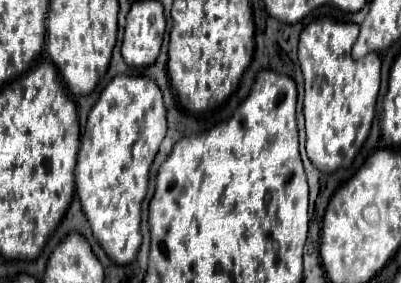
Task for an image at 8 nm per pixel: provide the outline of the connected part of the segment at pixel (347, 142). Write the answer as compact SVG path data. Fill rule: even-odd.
M331 16L313 20L299 40L299 64L305 78L305 128L307 128L307 156L321 172L335 172L337 168L351 166L355 154L369 136L371 122L375 118L375 104L381 84L381 58L377 54L367 54L359 62L351 58L351 46L357 40L360 27L353 22L339 22Z

